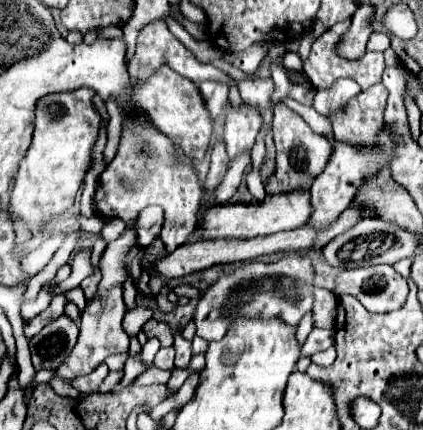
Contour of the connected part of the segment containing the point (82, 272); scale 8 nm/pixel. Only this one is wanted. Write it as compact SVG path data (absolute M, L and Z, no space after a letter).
M81 249L75 253L73 261L71 261L71 275L69 279L65 279L61 285L53 288L53 295L64 293L67 289L79 287L79 283L89 277L93 273L93 263L91 263L91 251L89 249Z

